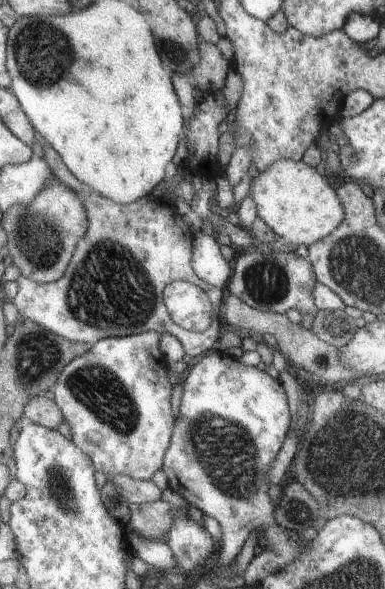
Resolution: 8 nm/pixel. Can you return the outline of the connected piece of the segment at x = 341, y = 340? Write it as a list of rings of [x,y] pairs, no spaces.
[[[318,310],[311,330],[322,342],[340,349],[351,342],[359,328],[343,310]]]

